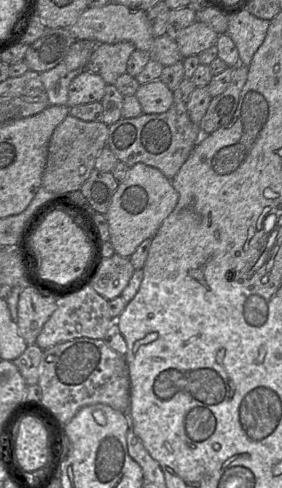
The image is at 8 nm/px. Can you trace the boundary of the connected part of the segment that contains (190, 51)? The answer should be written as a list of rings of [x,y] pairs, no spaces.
[[[196,20],[180,32],[176,42],[182,58],[187,58],[216,45],[218,37],[219,34],[212,27]]]

